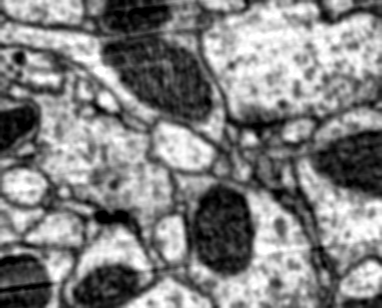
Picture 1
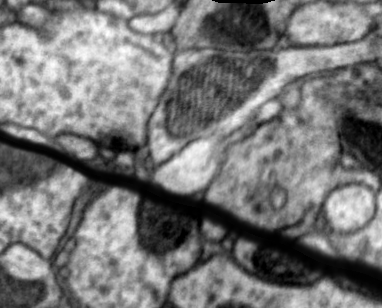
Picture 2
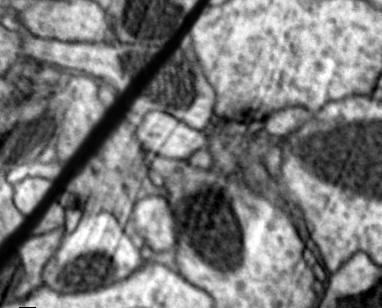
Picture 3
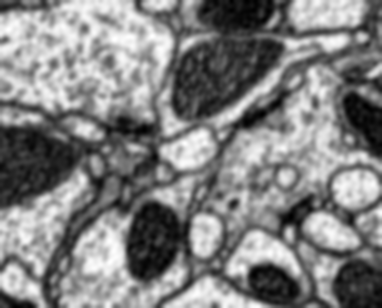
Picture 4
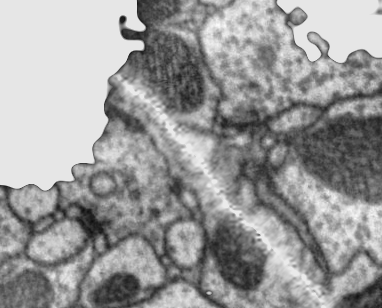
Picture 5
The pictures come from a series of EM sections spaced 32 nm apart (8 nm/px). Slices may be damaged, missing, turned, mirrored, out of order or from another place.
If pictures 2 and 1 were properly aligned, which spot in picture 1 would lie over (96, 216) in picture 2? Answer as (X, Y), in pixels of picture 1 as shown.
(291, 232)

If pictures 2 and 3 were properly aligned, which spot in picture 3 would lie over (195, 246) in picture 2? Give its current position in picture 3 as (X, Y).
(181, 258)

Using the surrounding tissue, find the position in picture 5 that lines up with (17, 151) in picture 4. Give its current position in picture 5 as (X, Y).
(357, 143)

